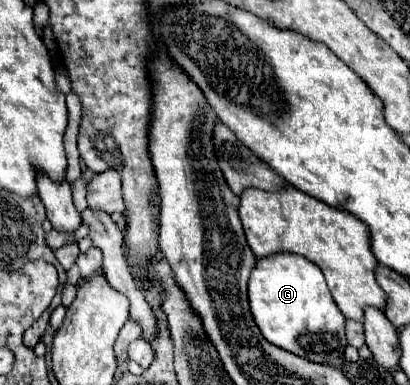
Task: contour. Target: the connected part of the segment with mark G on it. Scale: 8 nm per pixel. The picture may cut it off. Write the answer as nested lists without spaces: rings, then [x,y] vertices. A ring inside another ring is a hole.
[[[291,252],[259,258],[249,276],[249,306],[255,324],[271,344],[321,364],[343,358],[345,316],[333,304],[323,272],[307,258]]]

